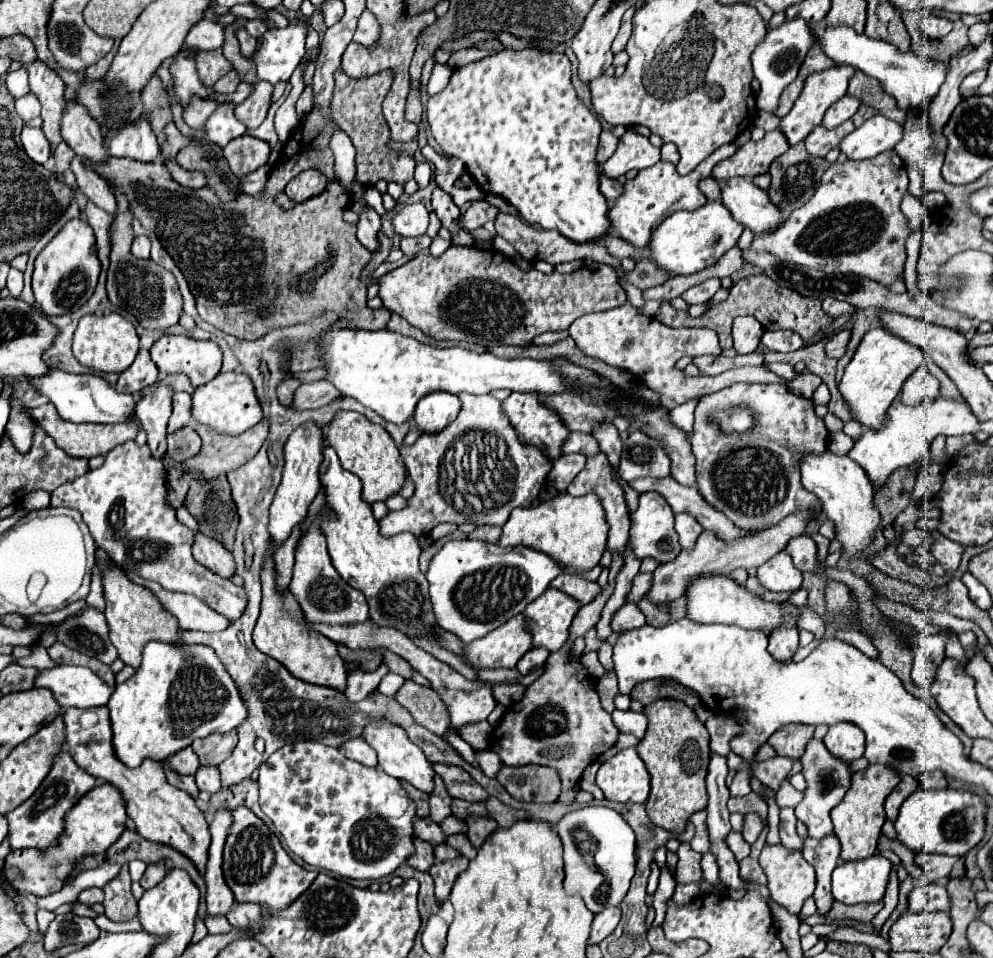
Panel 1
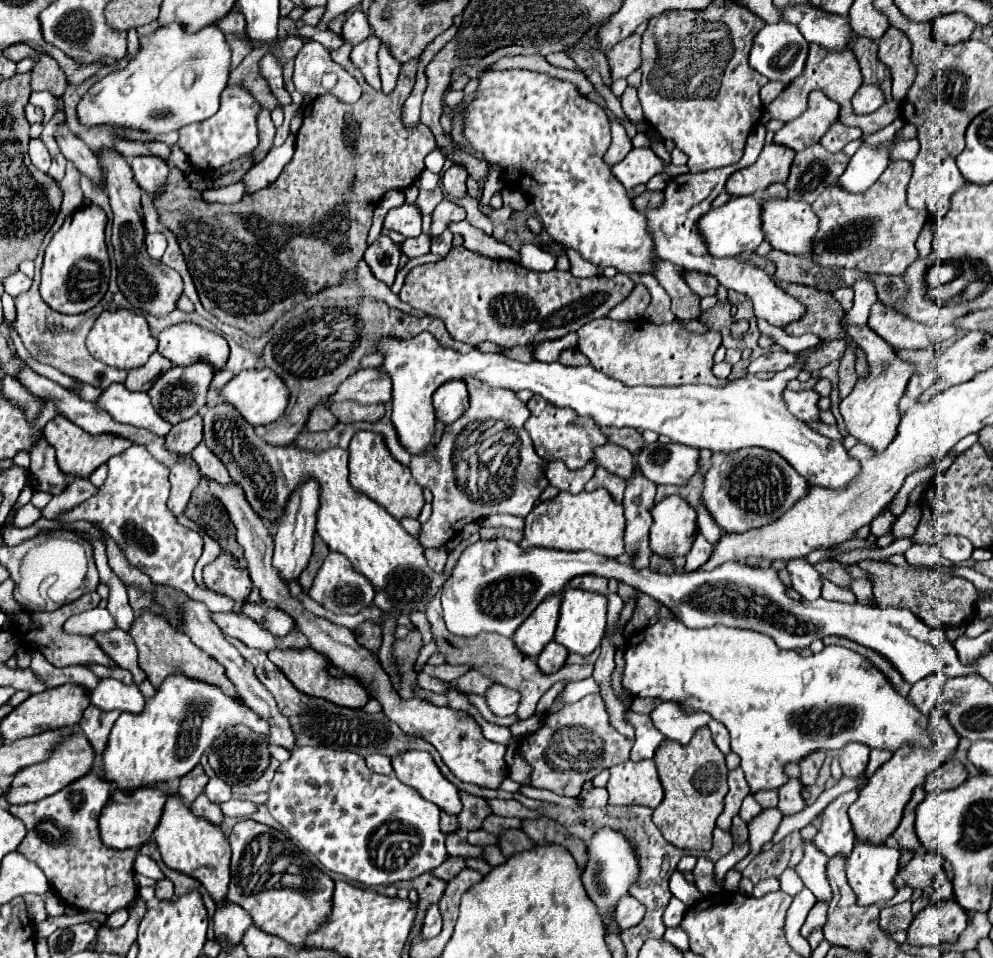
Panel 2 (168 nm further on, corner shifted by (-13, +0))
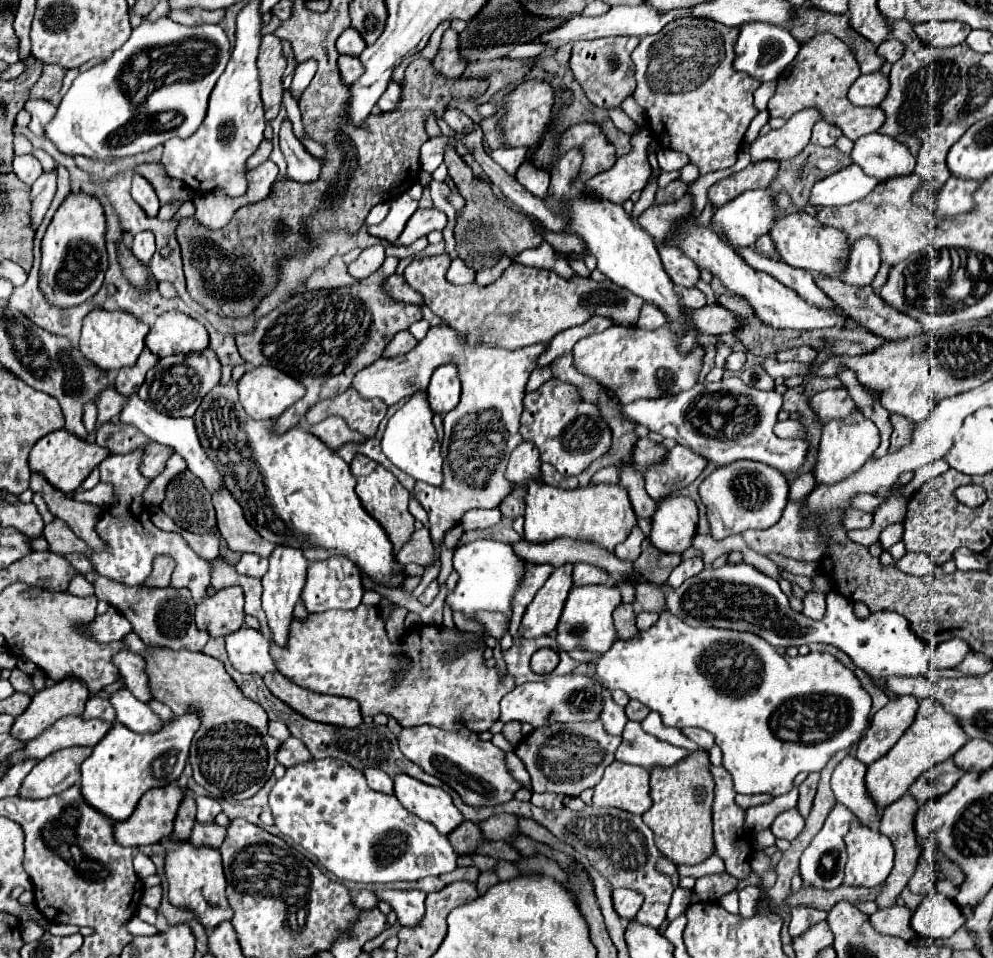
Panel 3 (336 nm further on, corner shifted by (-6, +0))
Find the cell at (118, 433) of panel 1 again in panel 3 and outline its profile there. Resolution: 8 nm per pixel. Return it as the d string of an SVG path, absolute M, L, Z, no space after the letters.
M59 429L53 433L47 433L43 439L39 439L29 455L31 471L37 471L45 475L45 479L61 489L63 493L71 493L81 487L81 483L87 479L87 475L105 459L109 457L109 449L99 447L97 443L87 443L85 439L79 439L77 435L69 433L67 429Z

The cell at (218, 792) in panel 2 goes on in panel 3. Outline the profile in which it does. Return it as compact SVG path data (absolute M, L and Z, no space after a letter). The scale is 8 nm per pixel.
M203 795L197 797L197 821L209 823L209 821L215 819L217 813L221 813L221 805L219 805L217 799L203 797Z

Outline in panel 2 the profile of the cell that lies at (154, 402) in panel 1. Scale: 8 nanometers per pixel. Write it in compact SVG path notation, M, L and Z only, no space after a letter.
M200 361L200 363L192 363L188 367L172 367L164 375L160 375L160 379L148 391L158 415L164 417L172 425L184 421L184 419L190 419L192 415L198 415L198 411L206 403L206 393L208 393L214 373L216 373L216 369L212 367L212 363Z

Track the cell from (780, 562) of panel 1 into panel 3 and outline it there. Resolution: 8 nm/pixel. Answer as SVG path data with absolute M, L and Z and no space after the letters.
M807 591L803 597L803 613L813 619L821 619L821 615L825 613L825 593Z

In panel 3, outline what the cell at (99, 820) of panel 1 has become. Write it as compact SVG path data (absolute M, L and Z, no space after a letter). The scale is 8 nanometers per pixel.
M167 785L167 787L157 787L147 791L141 801L137 803L133 815L125 821L113 821L113 837L121 847L141 847L141 845L151 845L159 843L163 837L169 837L173 833L173 819L179 807L183 791L179 787Z

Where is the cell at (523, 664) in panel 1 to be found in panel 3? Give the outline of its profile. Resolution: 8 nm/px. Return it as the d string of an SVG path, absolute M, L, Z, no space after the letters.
M543 647L531 657L531 671L539 675L549 675L559 665L559 653L551 647Z

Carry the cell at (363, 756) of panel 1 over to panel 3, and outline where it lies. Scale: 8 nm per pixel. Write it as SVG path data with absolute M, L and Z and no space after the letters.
M365 767L363 773L371 789L381 793L393 793L393 779L381 767Z

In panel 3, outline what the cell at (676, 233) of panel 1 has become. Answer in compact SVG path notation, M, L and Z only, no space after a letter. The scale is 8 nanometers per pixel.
M745 191L733 201L719 207L713 223L721 227L727 245L733 249L751 247L769 231L775 219L775 203L771 191Z

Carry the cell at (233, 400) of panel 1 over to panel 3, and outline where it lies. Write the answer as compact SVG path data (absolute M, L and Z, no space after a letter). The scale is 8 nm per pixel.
M255 367L237 381L239 403L255 421L277 419L287 407L305 395L301 383L275 367Z

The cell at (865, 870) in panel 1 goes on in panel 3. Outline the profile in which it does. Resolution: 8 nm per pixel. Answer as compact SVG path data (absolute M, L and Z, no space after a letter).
M859 819L853 821L853 829L849 829L849 833L845 835L845 845L847 845L847 865L845 865L845 885L851 887L875 887L885 883L885 879L889 877L891 869L893 869L893 847L891 841L877 831L871 831L867 825L863 825Z

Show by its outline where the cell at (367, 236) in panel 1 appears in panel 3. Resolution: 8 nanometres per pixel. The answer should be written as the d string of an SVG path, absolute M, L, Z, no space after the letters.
M373 245L361 251L361 255L349 265L349 273L355 279L365 279L373 275L385 261L385 247L383 245Z

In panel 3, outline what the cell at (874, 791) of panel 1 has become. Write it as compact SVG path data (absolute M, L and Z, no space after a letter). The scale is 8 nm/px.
M921 699L913 725L903 733L903 737L893 745L893 749L887 755L883 755L881 759L877 759L873 765L867 767L865 785L867 785L869 797L877 805L877 811L883 813L887 805L895 803L899 797L903 797L909 791L909 785L917 779L917 775L921 775L935 763L941 763L953 757L955 751L963 747L965 741L967 741L967 735L959 727L957 719L951 717L941 707L941 703L937 703L935 699Z

